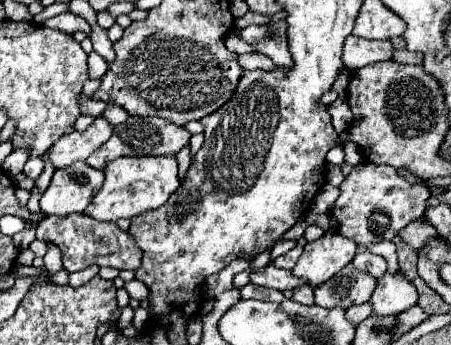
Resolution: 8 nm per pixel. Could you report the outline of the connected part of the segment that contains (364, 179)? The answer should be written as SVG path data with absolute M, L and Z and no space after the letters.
M370 162L358 164L344 178L344 182L338 188L340 188L340 196L338 196L338 200L336 200L334 208L332 208L332 214L336 216L338 224L342 226L340 232L344 236L350 236L358 246L368 246L368 244L374 244L374 242L380 242L380 240L392 240L398 234L400 228L404 228L412 220L420 220L424 216L426 200L430 198L430 190L428 190L426 184L406 180L392 166L374 166Z

